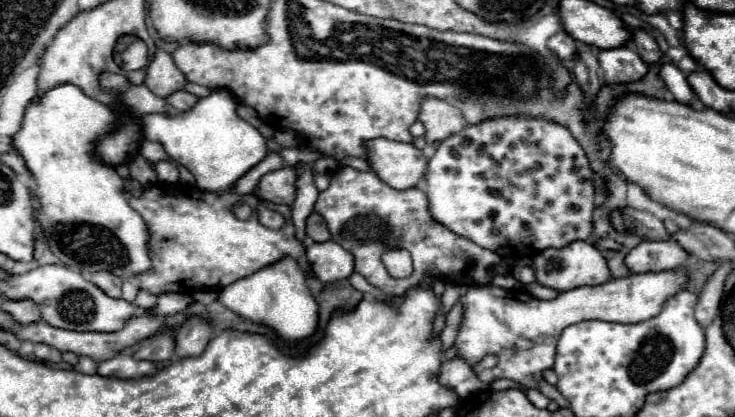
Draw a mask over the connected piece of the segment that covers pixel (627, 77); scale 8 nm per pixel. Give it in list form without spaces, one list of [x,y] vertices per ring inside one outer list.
[[[630,46],[600,50],[598,62],[600,62],[600,68],[602,68],[604,80],[608,84],[634,82],[634,80],[640,80],[648,72],[640,54]]]

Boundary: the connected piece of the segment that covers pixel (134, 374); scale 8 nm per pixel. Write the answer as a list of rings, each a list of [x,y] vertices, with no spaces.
[[[116,352],[112,358],[98,362],[100,376],[112,378],[142,378],[154,374],[158,368],[148,360],[136,360],[126,352]]]

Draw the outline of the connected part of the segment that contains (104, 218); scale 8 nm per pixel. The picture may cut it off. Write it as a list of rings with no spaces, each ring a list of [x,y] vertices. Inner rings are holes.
[[[60,84],[44,94],[38,94],[26,108],[20,130],[12,136],[12,148],[24,158],[24,164],[36,182],[36,200],[40,202],[36,210],[36,220],[48,242],[52,254],[66,266],[78,272],[110,270],[116,276],[132,278],[140,272],[152,268],[148,258],[148,232],[144,220],[136,210],[130,208],[124,194],[124,180],[116,174],[112,166],[104,166],[94,154],[96,140],[114,130],[120,124],[120,114],[106,104],[88,98],[78,86]]]

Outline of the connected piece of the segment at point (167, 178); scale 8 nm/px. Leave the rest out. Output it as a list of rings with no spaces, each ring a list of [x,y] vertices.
[[[160,160],[160,162],[154,164],[154,168],[156,168],[156,174],[158,174],[160,182],[168,182],[168,184],[178,182],[178,168],[172,162]]]

